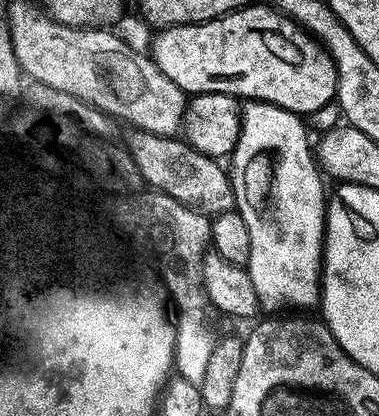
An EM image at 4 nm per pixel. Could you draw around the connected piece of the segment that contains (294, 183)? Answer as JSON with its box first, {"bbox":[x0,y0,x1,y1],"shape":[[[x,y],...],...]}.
{"bbox":[230,100,326,314],"shape":[[[249,100],[247,103],[243,105],[242,108],[242,119],[240,121],[240,137],[238,138],[238,142],[236,143],[236,149],[233,150],[232,155],[230,157],[230,163],[232,163],[232,168],[230,164],[230,179],[232,182],[232,195],[234,197],[234,208],[235,211],[238,211],[242,214],[242,218],[246,222],[246,230],[250,230],[250,258],[247,262],[247,270],[250,274],[251,282],[254,284],[255,294],[257,296],[257,305],[259,309],[266,314],[278,314],[280,310],[284,310],[286,308],[302,308],[304,306],[310,306],[315,301],[316,303],[321,299],[322,296],[322,261],[324,258],[324,214],[326,211],[326,188],[324,192],[324,184],[320,181],[322,179],[322,172],[318,167],[317,161],[314,159],[314,152],[311,148],[308,149],[308,134],[310,135],[309,129],[306,127],[305,121],[301,119],[297,113],[288,112],[285,108],[280,108],[277,104],[264,104],[261,100]]]}

